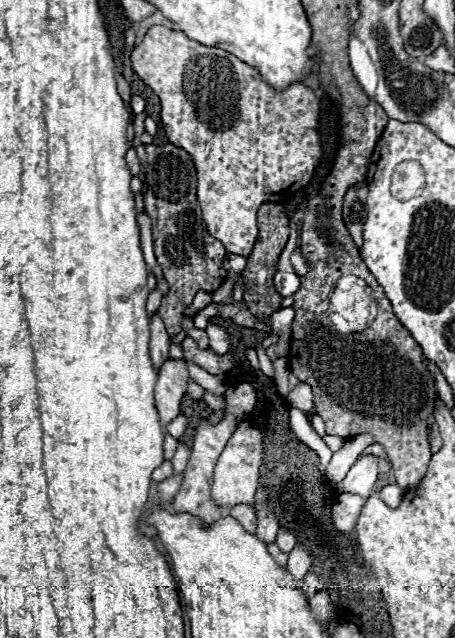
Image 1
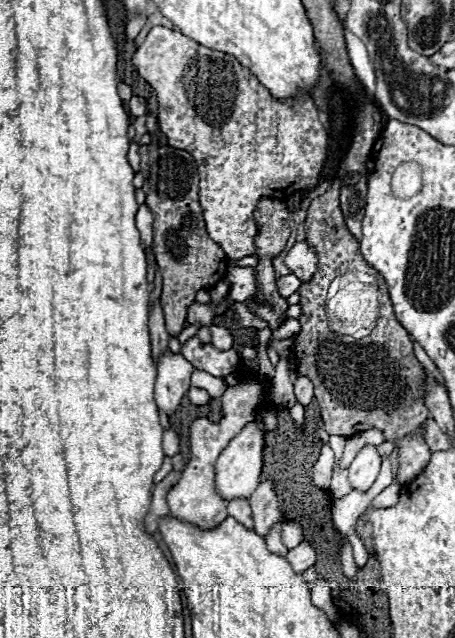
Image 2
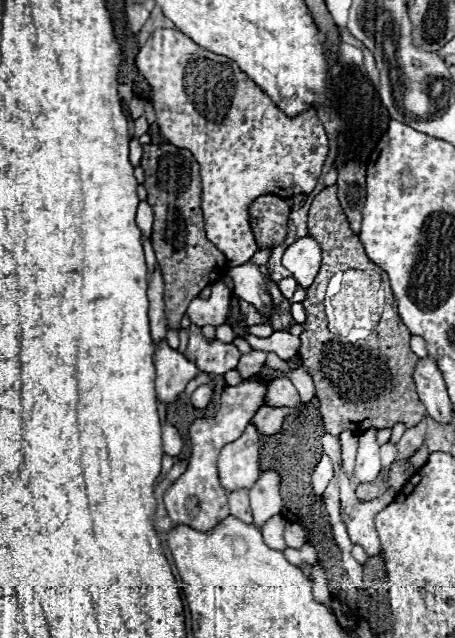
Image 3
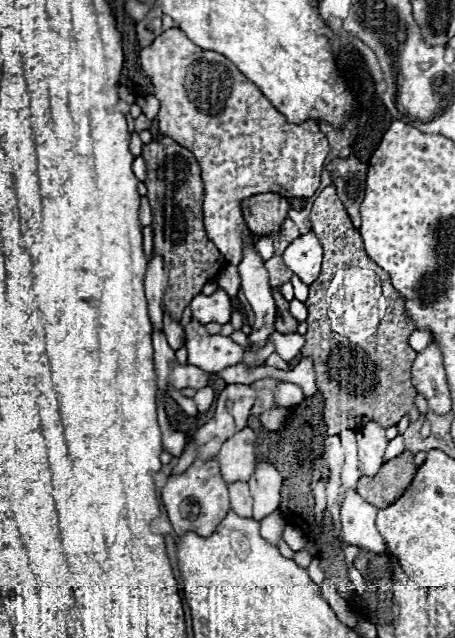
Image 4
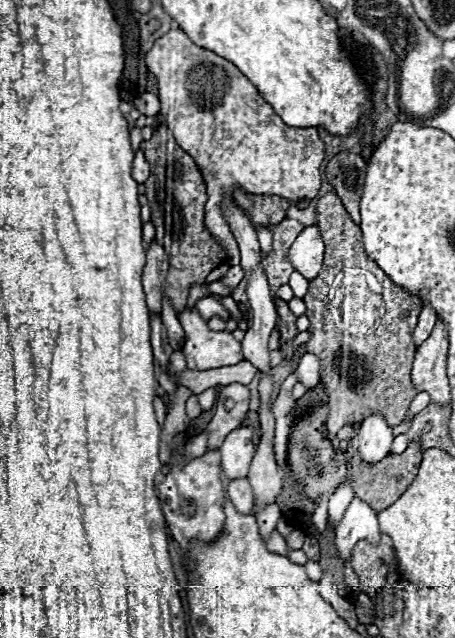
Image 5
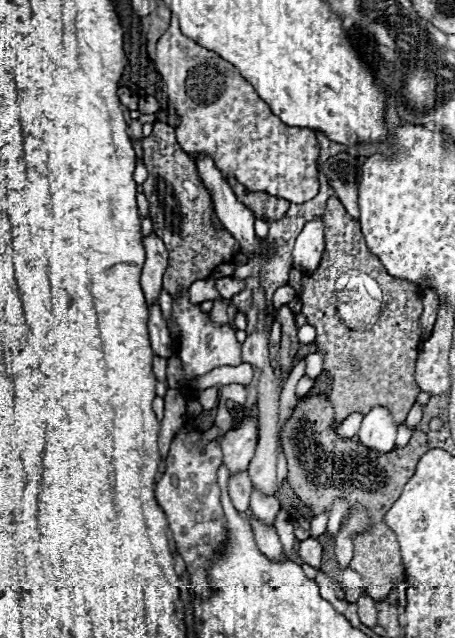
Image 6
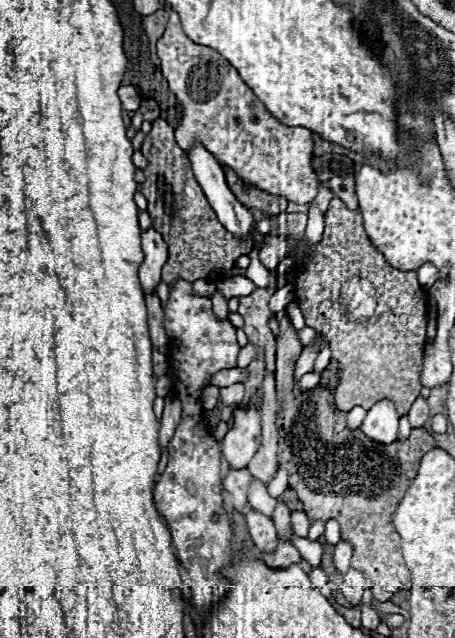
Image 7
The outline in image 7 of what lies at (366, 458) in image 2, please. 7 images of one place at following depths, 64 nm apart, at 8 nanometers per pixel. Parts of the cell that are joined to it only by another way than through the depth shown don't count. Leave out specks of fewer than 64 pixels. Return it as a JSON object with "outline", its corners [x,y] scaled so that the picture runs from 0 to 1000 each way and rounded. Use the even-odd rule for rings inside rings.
{"outline":[[[857,627],[822,633],[809,643],[791,674],[804,687],[818,687],[818,693],[835,693],[844,699],[862,696],[875,687],[875,649],[866,633]]]}

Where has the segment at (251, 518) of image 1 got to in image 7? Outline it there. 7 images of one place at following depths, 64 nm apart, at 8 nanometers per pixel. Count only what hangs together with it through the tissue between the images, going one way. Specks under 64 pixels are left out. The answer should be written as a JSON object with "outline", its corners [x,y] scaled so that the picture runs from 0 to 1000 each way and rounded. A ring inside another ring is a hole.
{"outline":[[[541,734],[527,737],[505,737],[501,746],[492,749],[492,768],[501,768],[510,774],[510,787],[519,799],[536,799],[541,787],[545,787],[545,755],[554,752],[554,746],[545,743]]]}

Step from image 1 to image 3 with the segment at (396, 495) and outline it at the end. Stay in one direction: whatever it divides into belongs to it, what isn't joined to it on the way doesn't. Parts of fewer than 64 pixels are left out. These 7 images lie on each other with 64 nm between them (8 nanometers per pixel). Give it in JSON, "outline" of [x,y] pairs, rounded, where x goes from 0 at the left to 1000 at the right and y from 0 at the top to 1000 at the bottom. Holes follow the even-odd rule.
{"outline":[[[747,734],[743,762],[747,762],[747,784],[752,784],[752,796],[756,796],[756,818],[760,818],[769,846],[778,853],[800,856],[809,871],[835,868],[835,846],[831,846],[831,837],[826,837],[826,828],[822,828],[822,809],[844,793],[866,787],[870,768],[848,768],[835,781],[822,781],[818,787],[796,787],[796,784],[782,781],[778,762],[765,752],[765,743],[760,743],[756,734]]]}

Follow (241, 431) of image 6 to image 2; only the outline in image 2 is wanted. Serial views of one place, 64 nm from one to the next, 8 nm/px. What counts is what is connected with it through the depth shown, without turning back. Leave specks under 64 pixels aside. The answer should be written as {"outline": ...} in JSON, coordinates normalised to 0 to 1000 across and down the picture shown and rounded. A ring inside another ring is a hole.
{"outline":[[[545,661],[488,705],[475,724],[475,771],[497,787],[519,781],[549,781],[554,768],[571,759],[576,740],[576,702],[580,702],[580,680],[563,671],[558,661]]]}

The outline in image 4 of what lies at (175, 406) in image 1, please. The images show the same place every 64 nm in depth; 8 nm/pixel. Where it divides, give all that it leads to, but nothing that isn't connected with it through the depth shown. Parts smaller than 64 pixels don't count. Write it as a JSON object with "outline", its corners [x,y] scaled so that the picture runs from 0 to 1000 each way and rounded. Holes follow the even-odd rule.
{"outline":[[[338,520],[334,524],[338,533],[338,574],[343,574],[343,586],[347,586],[347,611],[356,618],[374,618],[369,605],[400,611],[400,608],[431,608],[440,611],[444,605],[462,602],[466,586],[444,583],[431,574],[418,571],[396,571],[387,564],[382,549],[369,542],[365,527],[356,520]]]}

